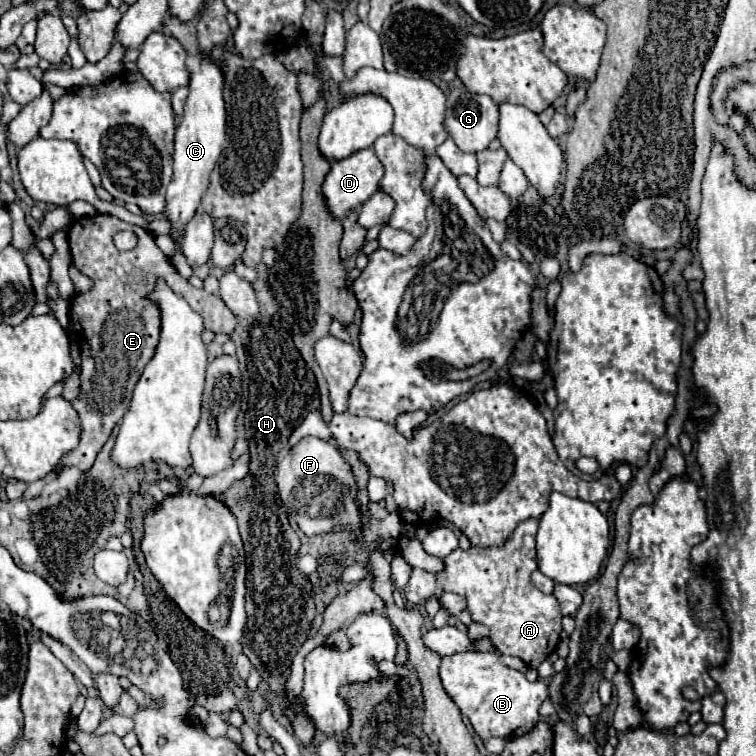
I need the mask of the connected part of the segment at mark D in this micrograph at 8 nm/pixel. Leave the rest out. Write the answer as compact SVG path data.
M371 148L359 150L353 156L331 164L331 170L325 176L323 186L321 186L321 192L323 192L325 204L329 208L329 214L333 218L341 220L351 210L359 210L363 206L363 202L367 202L373 196L373 192L377 192L377 188L379 188L377 184L379 184L381 176L383 176L383 164L379 162L379 158L375 158L375 152Z

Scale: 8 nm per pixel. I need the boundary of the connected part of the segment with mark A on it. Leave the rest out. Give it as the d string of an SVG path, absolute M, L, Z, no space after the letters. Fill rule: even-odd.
M529 518L517 526L503 548L457 548L445 558L443 574L429 574L415 568L403 598L409 604L423 606L427 598L439 592L453 592L467 600L471 620L483 622L491 630L491 640L501 654L521 658L529 668L537 668L559 644L561 610L553 594L543 594L531 582L531 572L537 568L535 532L537 520Z

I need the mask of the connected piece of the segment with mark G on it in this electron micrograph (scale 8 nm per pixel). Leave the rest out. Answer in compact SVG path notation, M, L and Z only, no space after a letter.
M453 88L447 94L445 130L455 140L459 150L473 152L473 154L479 150L485 150L489 142L497 136L497 120L499 120L499 108L489 96L473 94L467 88Z

